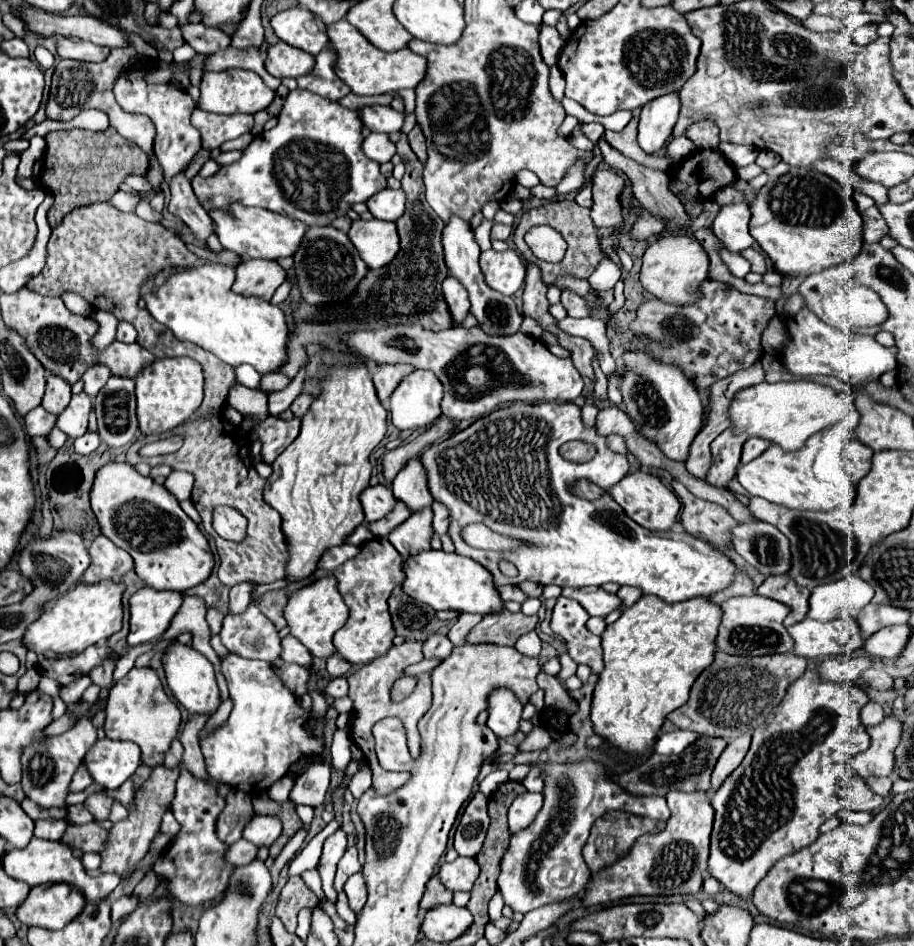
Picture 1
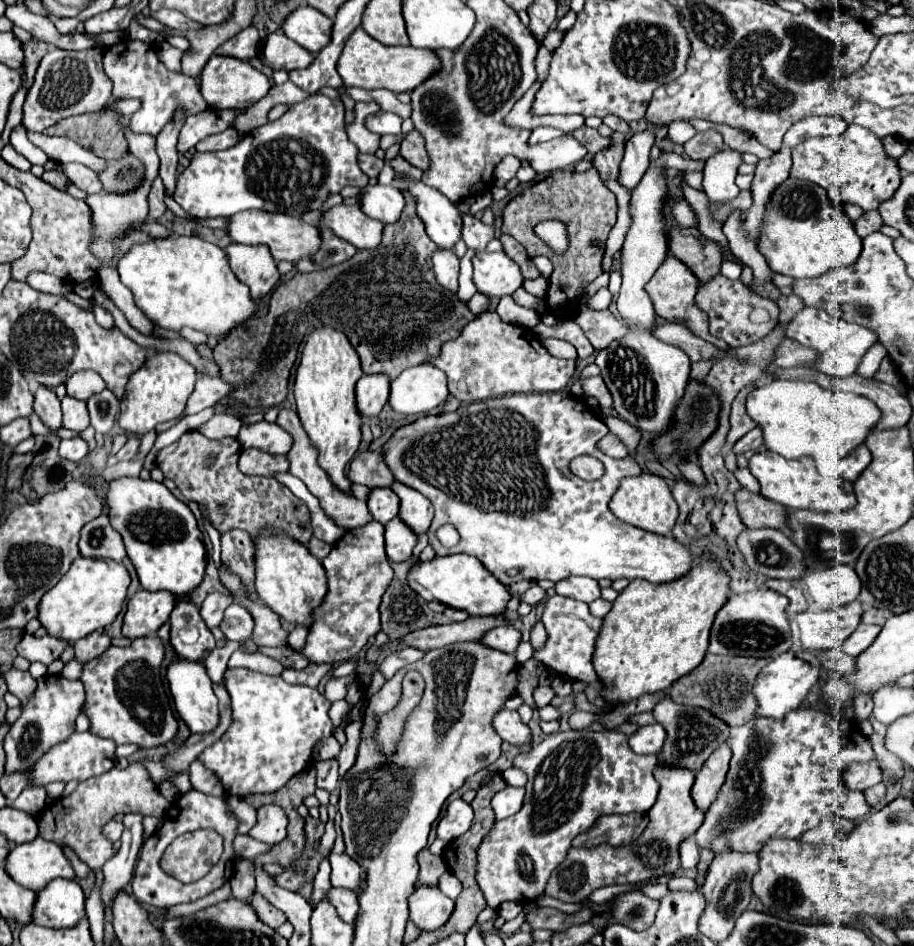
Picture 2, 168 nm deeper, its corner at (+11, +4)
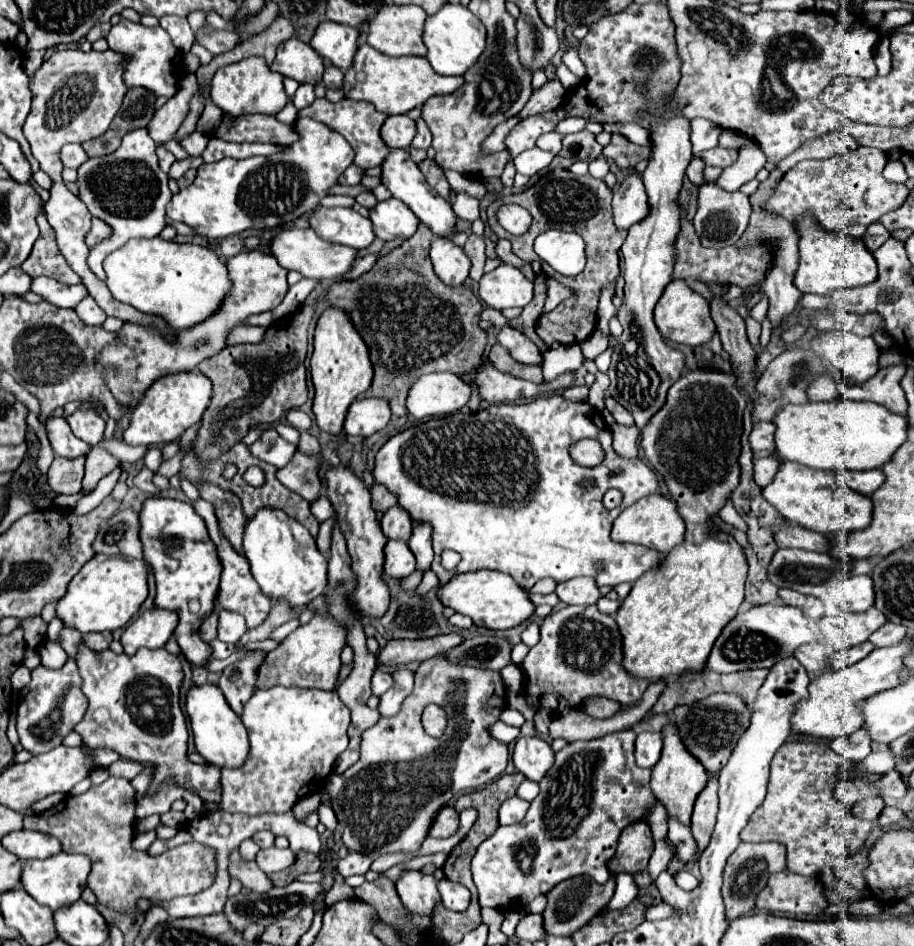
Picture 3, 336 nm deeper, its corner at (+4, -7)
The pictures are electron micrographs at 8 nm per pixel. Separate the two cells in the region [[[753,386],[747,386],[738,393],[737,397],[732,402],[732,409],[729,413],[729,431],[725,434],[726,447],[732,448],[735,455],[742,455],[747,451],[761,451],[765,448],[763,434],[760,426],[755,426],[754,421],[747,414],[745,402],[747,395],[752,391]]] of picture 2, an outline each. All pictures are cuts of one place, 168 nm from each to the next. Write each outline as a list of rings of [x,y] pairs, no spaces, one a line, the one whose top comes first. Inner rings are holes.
[[[747,386],[738,393],[737,397],[732,402],[732,409],[729,413],[729,431],[725,434],[726,447],[732,448],[735,441],[746,435],[748,431],[754,429],[754,421],[747,414],[745,402],[747,395],[752,391],[753,386]]]
[[[754,426],[754,429],[751,429],[742,438],[735,441],[735,444],[732,446],[735,455],[742,455],[742,453],[746,453],[747,451],[759,452],[764,448],[765,443],[760,426]]]

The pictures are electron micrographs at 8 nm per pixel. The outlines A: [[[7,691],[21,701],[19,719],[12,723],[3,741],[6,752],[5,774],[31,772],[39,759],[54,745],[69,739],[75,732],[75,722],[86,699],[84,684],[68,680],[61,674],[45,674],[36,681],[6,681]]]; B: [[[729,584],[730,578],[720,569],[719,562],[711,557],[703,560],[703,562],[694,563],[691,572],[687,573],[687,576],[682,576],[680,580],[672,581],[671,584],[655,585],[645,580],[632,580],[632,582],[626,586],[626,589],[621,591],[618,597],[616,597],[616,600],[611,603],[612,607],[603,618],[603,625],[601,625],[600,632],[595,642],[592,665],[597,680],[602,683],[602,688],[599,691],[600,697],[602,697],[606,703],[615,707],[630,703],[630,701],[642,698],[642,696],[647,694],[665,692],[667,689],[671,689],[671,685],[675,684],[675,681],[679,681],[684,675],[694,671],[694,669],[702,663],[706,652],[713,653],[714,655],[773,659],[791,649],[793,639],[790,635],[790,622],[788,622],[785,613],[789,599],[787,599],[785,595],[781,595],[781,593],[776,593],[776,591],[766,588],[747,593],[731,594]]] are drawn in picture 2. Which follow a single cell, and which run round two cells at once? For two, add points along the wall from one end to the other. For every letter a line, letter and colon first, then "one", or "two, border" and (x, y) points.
A: two, border (37, 680), (36, 690), (29, 701), (22, 706)
B: two, border (731, 595), (715, 613), (708, 633), (707, 651)

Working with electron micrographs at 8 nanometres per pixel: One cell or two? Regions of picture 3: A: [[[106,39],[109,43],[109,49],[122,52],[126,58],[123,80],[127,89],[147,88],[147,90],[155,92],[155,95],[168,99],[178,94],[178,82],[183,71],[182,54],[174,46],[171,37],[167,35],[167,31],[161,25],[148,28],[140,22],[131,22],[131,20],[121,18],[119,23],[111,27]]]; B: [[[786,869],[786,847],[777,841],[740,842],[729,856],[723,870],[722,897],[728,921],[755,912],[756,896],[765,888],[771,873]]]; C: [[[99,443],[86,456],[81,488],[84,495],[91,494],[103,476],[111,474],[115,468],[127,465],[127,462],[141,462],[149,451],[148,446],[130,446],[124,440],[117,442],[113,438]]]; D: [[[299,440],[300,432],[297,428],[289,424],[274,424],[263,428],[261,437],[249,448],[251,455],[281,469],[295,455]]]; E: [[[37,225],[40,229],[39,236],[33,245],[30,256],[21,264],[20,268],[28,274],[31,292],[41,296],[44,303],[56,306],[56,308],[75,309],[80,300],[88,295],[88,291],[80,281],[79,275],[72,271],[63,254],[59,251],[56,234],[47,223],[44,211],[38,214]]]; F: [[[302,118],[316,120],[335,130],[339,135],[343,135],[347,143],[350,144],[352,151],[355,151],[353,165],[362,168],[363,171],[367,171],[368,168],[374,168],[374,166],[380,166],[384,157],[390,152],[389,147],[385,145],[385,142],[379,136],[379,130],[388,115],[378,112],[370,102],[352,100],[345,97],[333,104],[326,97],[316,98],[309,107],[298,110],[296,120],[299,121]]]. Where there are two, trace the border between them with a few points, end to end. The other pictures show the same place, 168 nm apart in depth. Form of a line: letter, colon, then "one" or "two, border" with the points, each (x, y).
A: one
B: one
C: two, border (99, 445), (102, 445), (112, 453), (123, 465)
D: two, border (273, 426), (281, 436), (296, 445)
E: two, border (30, 280), (36, 275), (46, 275), (62, 283), (80, 283)
F: one

